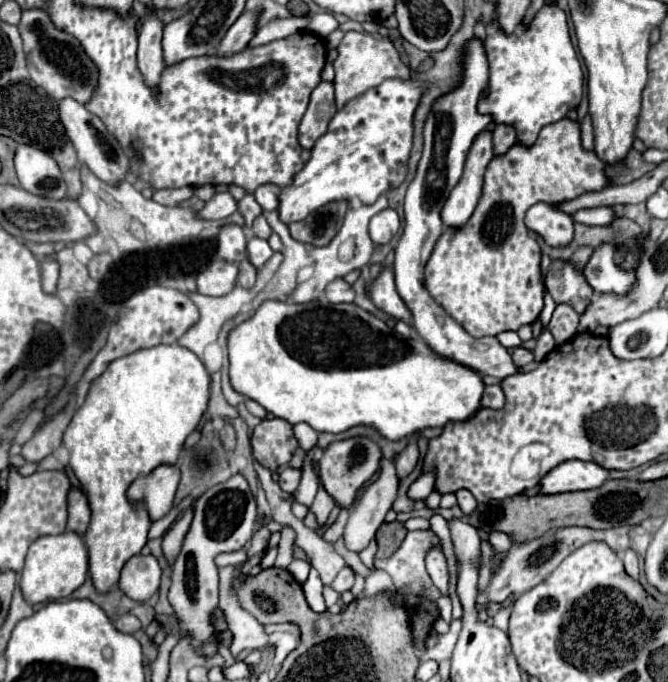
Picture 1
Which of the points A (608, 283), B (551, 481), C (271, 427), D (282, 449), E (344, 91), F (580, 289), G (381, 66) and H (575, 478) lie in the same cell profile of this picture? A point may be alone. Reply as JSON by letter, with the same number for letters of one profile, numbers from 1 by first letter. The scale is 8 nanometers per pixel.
{"A":1,"B":2,"C":3,"D":3,"E":4,"F":5,"G":4,"H":2}

